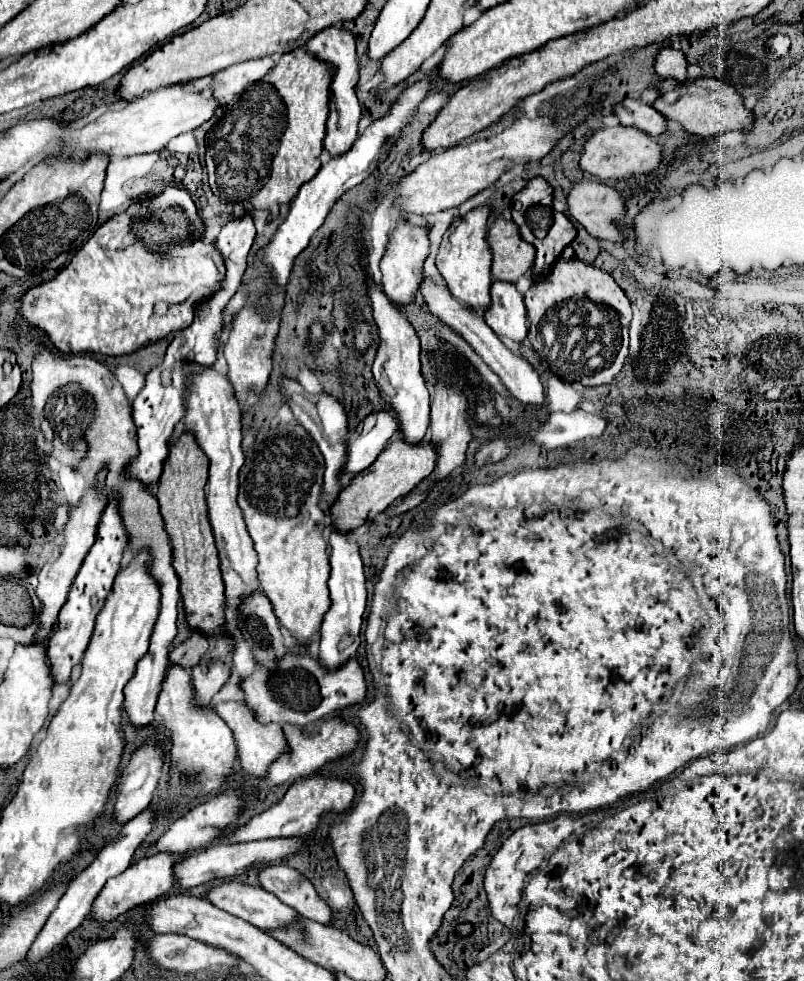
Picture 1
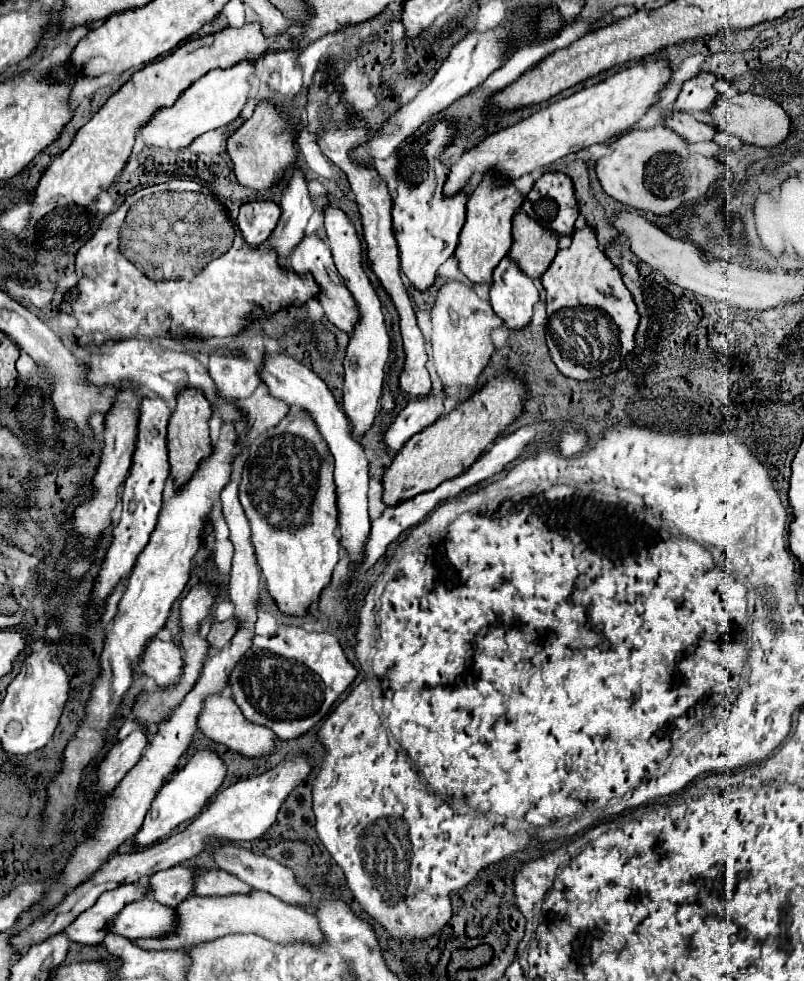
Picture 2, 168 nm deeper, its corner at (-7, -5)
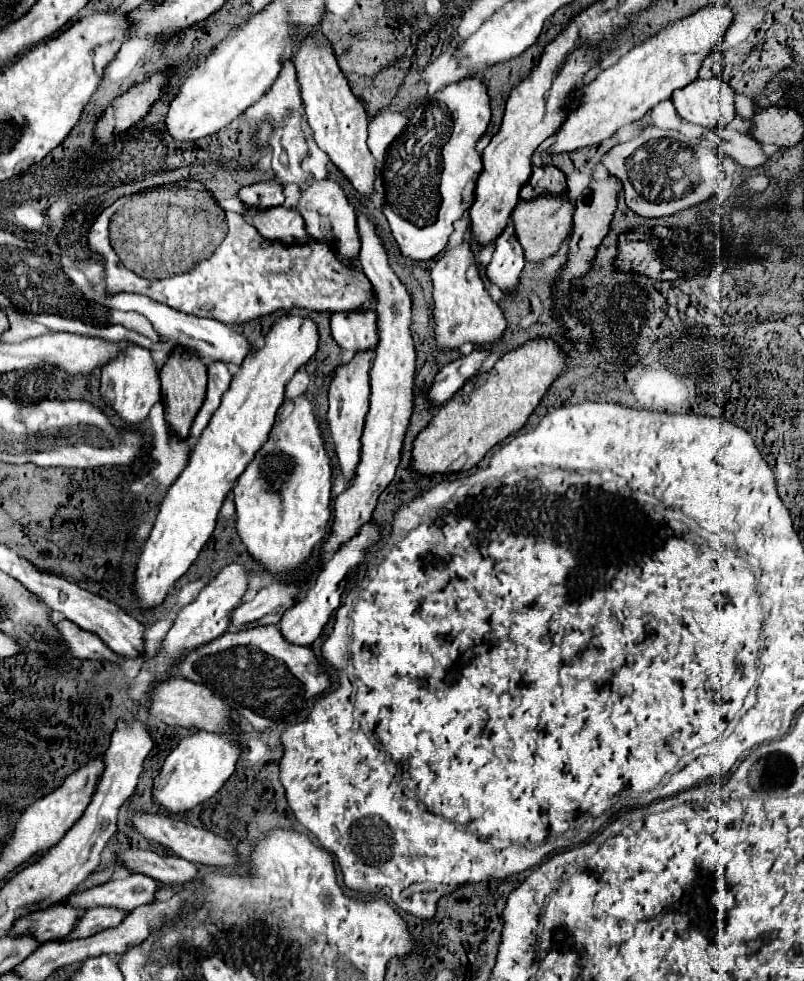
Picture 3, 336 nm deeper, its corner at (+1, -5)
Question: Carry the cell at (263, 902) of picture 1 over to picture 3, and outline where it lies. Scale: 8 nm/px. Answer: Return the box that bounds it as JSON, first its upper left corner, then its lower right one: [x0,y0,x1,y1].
[119,850,199,886]

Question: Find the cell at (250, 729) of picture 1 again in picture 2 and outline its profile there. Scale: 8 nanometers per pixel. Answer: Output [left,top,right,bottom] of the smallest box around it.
[197,694,275,758]

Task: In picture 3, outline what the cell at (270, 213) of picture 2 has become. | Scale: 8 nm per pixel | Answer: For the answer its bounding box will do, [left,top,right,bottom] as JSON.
[239,182,285,210]

